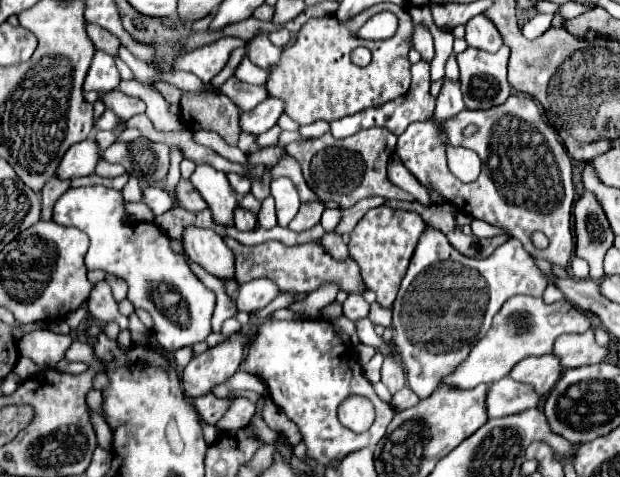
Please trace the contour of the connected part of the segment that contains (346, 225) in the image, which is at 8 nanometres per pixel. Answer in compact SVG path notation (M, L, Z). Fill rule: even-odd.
M375 196L375 198L363 198L361 202L357 202L355 206L351 206L351 208L341 208L341 220L339 220L339 224L337 224L337 228L333 230L335 234L349 234L355 226L357 226L357 222L363 218L363 214L367 212L367 210L371 210L371 208L375 208L375 206L381 206L385 200L383 198L379 198L379 196Z

